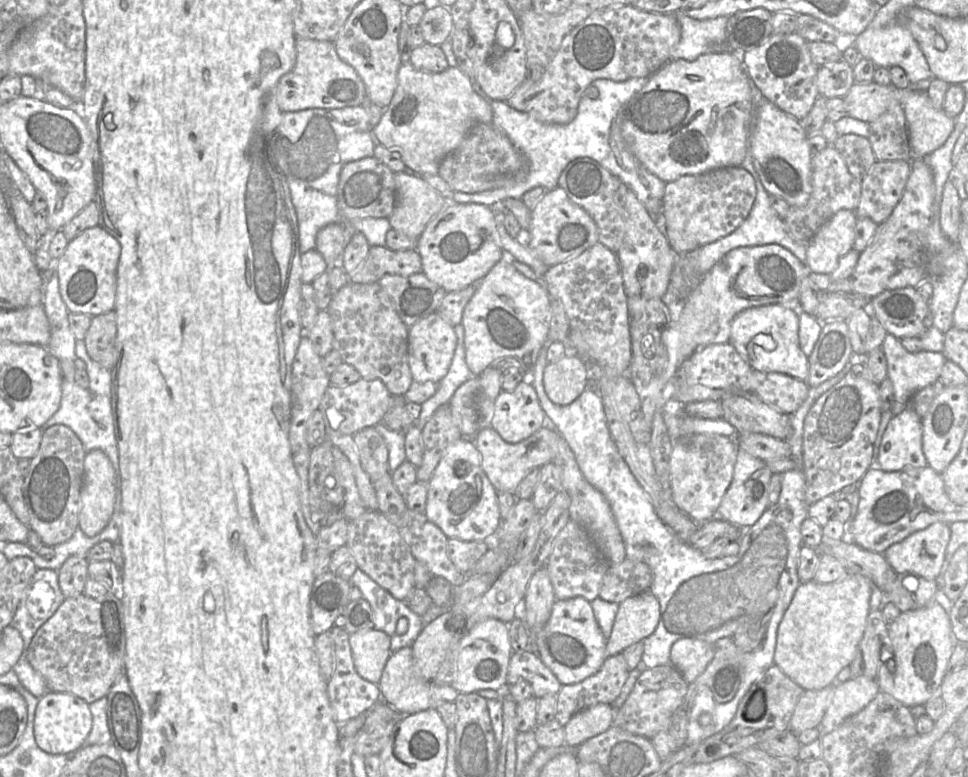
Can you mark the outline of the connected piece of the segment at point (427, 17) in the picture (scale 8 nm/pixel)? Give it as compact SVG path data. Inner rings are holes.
M439 5L427 9L419 27L427 44L440 46L445 41L451 40L454 26L449 8Z

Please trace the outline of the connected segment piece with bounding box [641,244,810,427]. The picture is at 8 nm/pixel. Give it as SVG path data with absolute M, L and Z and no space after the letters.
M779 244L735 248L717 262L689 292L678 320L670 322L662 329L661 338L668 351L668 361L662 375L646 386L647 397L641 398L642 412L648 427L651 425L652 413L656 409L664 411L665 404L673 398L674 378L682 363L704 346L729 342L731 322L737 314L752 307L768 304L781 304L793 309L797 314L801 313L800 289L809 272L792 252Z

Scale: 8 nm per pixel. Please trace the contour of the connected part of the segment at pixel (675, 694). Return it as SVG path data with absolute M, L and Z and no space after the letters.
M671 665L645 668L638 676L622 707L616 710L613 725L649 739L659 732L667 731L671 716L682 705L688 686L680 672Z

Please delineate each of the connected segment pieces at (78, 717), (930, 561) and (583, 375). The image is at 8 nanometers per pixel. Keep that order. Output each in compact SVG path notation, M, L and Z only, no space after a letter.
M48 691L38 699L33 727L35 741L44 752L75 753L84 745L92 727L89 704L73 694Z
M937 522L891 545L882 554L897 574L913 573L935 580L946 569L949 524Z
M568 353L548 363L543 385L549 399L556 405L569 405L586 389L590 381L589 366L576 353Z

